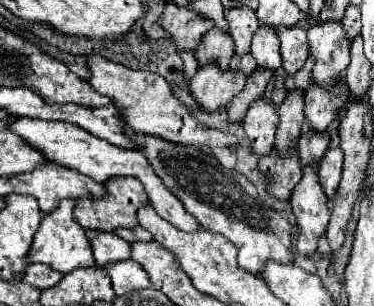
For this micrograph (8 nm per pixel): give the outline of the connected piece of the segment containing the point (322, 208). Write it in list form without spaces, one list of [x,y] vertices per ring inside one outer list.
[[[308,165],[302,169],[302,173],[304,175],[300,183],[292,189],[290,205],[302,229],[296,249],[302,255],[312,255],[318,247],[318,239],[326,233],[326,225],[330,221],[330,209],[328,209],[328,197],[318,181],[318,167]]]

